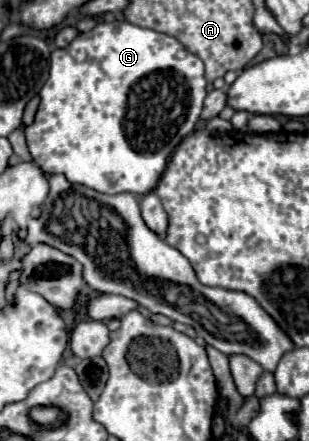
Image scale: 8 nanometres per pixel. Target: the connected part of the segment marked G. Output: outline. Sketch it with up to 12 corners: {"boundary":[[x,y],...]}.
{"boundary":[[101,22],[53,50],[33,160],[151,192],[207,96],[177,38]]}

